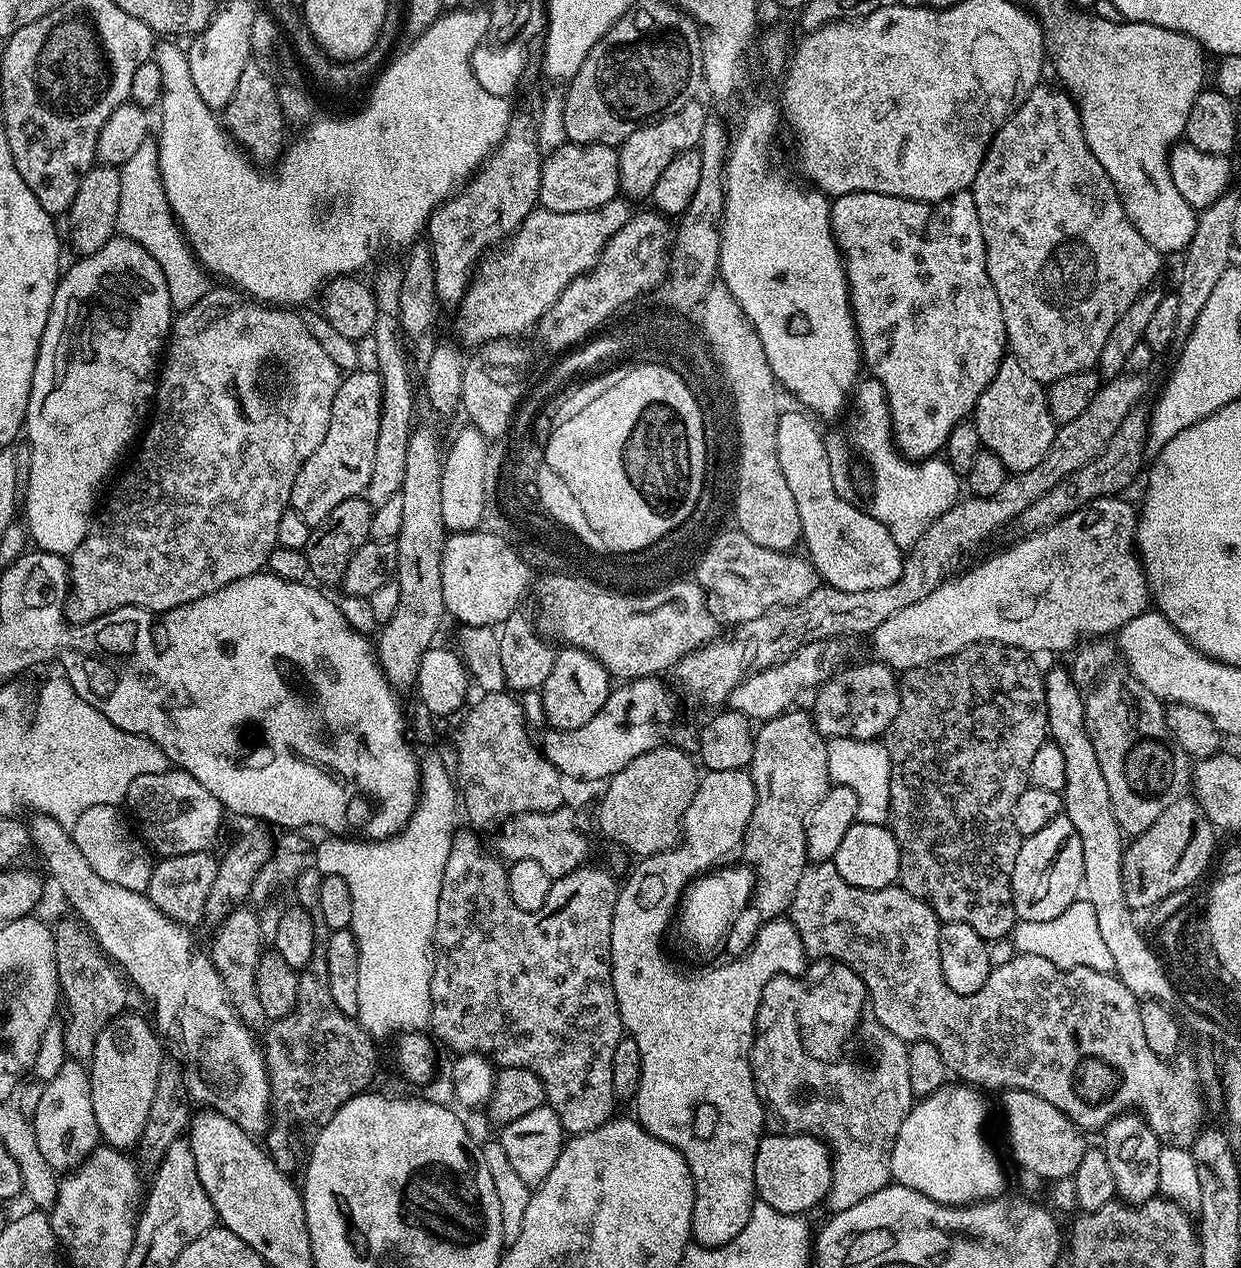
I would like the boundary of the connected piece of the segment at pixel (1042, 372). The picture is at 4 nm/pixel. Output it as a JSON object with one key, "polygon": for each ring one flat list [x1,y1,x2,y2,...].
{"polygon":[[1037,86,1027,93,1023,97,1024,101,1023,99,1019,101,1015,111,996,131,996,137,984,155,984,161,970,191,978,210,978,222,982,226,982,238,986,246,986,270,990,274,990,282,994,282,994,290,1002,306,1002,318,1006,322,1011,355,1016,356,1022,366,1026,366,1026,374,1030,374,1030,378,1047,386,1058,378,1066,378,1066,374,1087,372,1099,365,1102,345,1105,344,1110,330,1114,330,1114,322,1118,322,1118,318,1126,314,1128,307,1145,290,1157,283,1156,275,1160,272,1162,254,1154,250,1154,246,1150,246,1150,242,1146,242,1146,238,1142,238,1142,234,1132,225,1124,209,1124,202,1116,192,1116,183,1108,177,1106,170,1102,170,1102,162,1094,158,1090,146,1086,146,1086,138,1082,134,1080,110,1072,97,1059,87,1056,87,1057,89,1044,87]]}

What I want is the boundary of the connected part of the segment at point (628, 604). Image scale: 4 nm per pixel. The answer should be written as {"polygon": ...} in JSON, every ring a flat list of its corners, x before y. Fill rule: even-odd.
{"polygon":[[544,574,534,584,536,588,536,604,540,607,538,628,545,637,553,641,564,640,565,645,581,648,591,652,602,666,606,666,608,675,620,682,629,680,643,680,656,678,667,670,675,669,676,663,704,644,717,639,716,624,718,620,710,611,706,593,699,584,681,578,666,584,655,592,643,594,629,594,627,592,613,592,604,588,594,580,584,577,566,576,561,574]]}

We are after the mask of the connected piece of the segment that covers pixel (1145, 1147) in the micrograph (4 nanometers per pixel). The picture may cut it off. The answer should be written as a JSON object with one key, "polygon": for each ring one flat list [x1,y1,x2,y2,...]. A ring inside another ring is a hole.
{"polygon":[[1129,1110,1121,1115,1115,1116,1102,1130,1102,1147,1106,1154,1106,1162,1110,1164,1110,1174,1114,1174,1116,1179,1116,1193,1125,1204,1141,1204,1147,1200,1153,1199,1160,1191,1158,1182,1158,1154,1162,1147,1160,1139,1150,1130,1148,1123,1144,1121,1143,1116,1135,1111]]}

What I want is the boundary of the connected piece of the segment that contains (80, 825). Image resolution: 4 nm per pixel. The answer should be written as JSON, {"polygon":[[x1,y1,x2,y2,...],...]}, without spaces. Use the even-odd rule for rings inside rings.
{"polygon":[[114,804,90,806,90,810,86,810,82,818,78,818,78,822,70,831,86,862,90,862,94,871,100,877,106,878,106,882,114,882,114,886,123,886,125,890,147,893,154,860,143,839,133,829,133,833,128,829,120,810]]}

